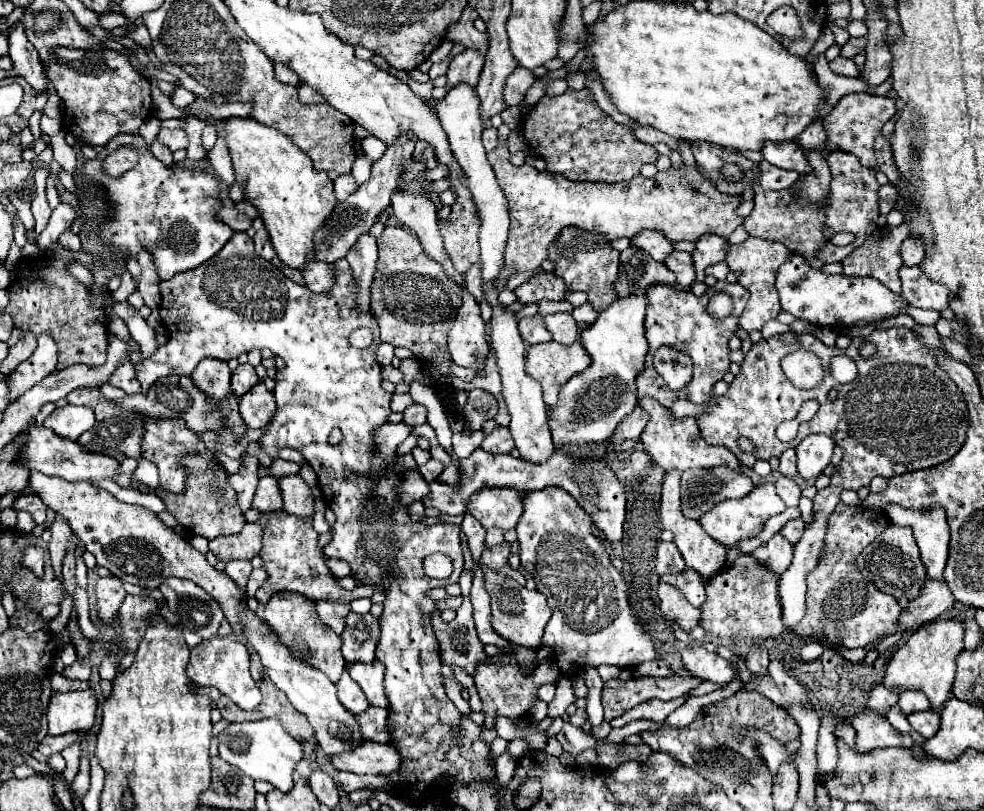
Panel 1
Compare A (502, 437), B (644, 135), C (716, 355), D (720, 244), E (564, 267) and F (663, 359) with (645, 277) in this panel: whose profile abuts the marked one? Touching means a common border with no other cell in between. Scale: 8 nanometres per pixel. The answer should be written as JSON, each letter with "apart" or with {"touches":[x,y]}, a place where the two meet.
{"A":"apart","B":"apart","C":{"touches":[660,283]},"D":"apart","E":{"touches":[617,276]},"F":"apart"}

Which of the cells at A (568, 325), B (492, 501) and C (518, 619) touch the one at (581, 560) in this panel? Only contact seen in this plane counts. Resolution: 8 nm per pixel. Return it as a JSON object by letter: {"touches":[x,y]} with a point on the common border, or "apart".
{"A":"apart","B":{"touches":[522,509]},"C":{"touches":[549,619]}}

